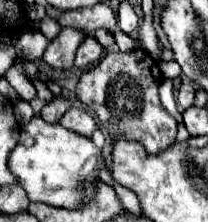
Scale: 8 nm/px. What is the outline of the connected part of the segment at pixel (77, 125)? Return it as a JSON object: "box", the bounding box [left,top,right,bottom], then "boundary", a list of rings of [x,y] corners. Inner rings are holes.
{"box":[59,108,97,136],"boundary":[[[71,108],[71,110],[67,110],[65,116],[59,122],[65,128],[71,128],[73,132],[81,132],[81,134],[87,134],[87,136],[91,136],[93,130],[97,128],[95,118],[87,110],[83,110],[83,108]]]}

